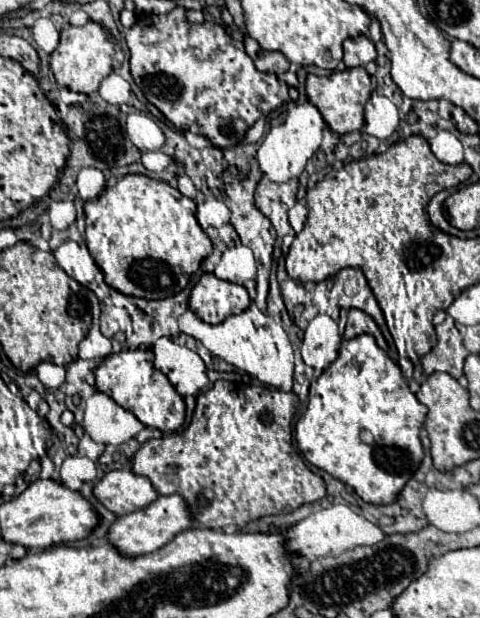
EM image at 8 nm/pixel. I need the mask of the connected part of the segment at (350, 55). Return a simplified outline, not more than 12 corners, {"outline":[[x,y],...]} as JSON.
{"outline":[[366,35],[344,41],[346,67],[376,59]]}

